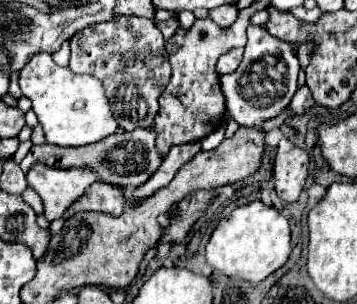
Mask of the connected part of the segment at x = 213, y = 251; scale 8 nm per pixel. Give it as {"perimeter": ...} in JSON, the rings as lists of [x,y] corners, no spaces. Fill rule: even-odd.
{"perimeter":[[[252,201],[236,207],[226,219],[220,219],[206,243],[206,263],[222,271],[226,277],[238,277],[256,285],[280,269],[290,251],[288,219],[274,207],[268,207],[262,201]]]}

